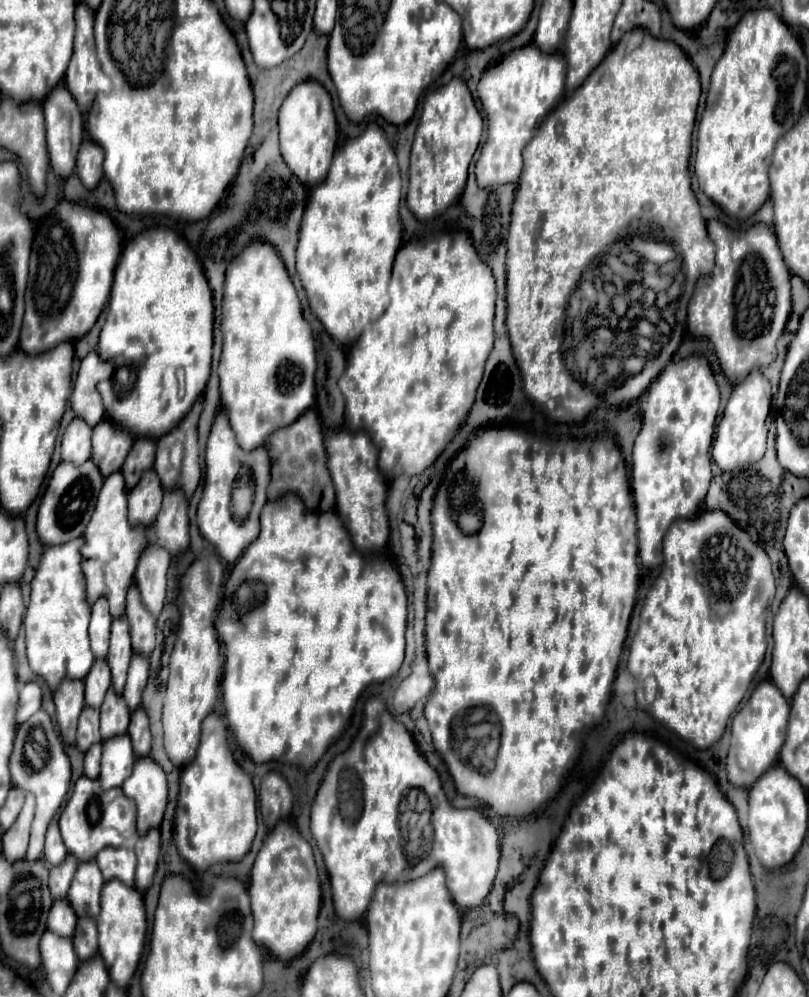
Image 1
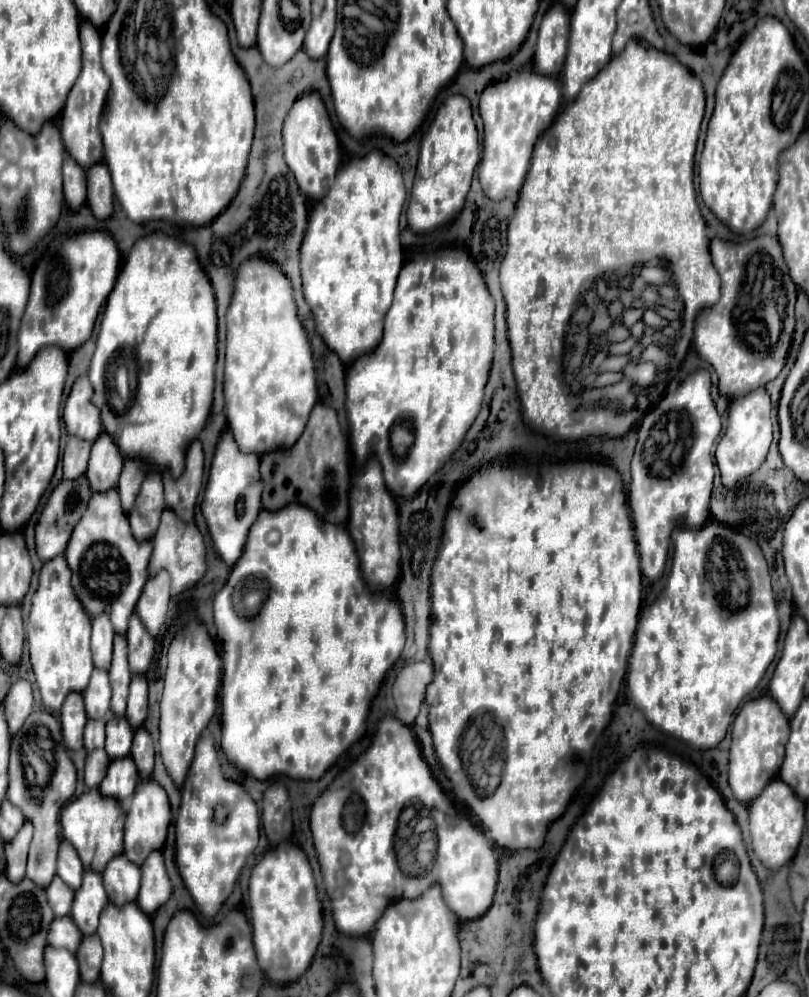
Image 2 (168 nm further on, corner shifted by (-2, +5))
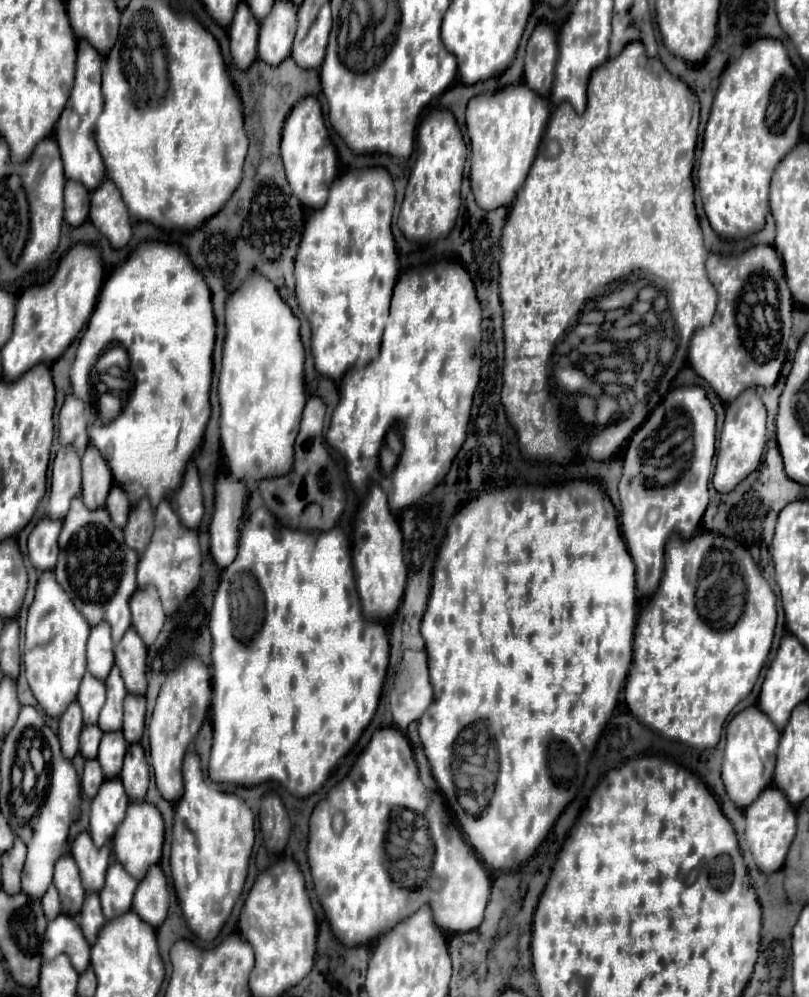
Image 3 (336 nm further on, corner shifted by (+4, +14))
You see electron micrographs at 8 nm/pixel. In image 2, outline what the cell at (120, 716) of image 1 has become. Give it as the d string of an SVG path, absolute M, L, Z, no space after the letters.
M112 715L106 723L106 753L110 759L118 759L130 753L134 729L122 715Z

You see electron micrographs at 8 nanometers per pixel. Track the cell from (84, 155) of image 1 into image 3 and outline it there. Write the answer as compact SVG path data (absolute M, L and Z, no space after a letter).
M114 182L104 184L90 196L90 222L104 234L112 248L124 248L132 238L132 218Z

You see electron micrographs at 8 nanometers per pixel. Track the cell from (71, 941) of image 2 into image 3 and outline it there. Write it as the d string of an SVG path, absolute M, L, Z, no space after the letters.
M60 914L60 918L48 922L42 946L44 960L54 960L60 954L66 954L70 958L78 974L86 972L90 966L90 944L86 942L78 922L66 914Z

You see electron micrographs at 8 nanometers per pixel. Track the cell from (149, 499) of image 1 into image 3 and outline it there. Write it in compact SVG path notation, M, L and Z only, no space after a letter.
M140 502L140 506L136 506L136 510L130 512L128 524L124 528L126 546L136 550L138 554L144 554L152 532L154 532L154 512L148 506L148 502Z

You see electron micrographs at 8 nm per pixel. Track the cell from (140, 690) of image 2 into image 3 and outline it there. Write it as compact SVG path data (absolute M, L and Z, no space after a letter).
M128 694L124 702L124 728L122 728L122 734L128 744L140 742L144 732L144 716L146 716L146 700L132 698L132 694Z

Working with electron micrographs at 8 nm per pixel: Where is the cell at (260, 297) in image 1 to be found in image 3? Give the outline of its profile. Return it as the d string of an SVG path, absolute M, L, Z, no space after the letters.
M252 274L232 298L228 298L226 310L226 340L222 350L222 372L218 384L220 396L220 440L222 454L226 462L226 470L246 486L246 500L254 496L258 482L264 478L284 476L294 466L294 440L298 434L302 410L306 404L304 394L304 348L300 342L300 322L288 310L278 290L268 282L268 278L260 278L260 274Z

